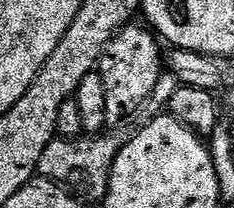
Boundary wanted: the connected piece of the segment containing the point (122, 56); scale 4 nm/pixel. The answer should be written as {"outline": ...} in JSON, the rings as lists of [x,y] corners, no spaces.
{"outline":[[[129,23],[120,30],[106,47],[98,66],[100,78],[106,83],[106,119],[112,127],[122,124],[148,96],[153,96],[156,93],[156,84],[160,81],[161,42],[151,28],[136,24]]]}

